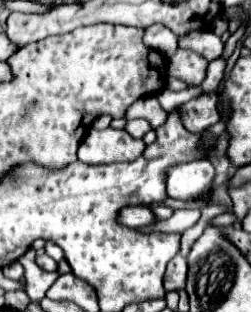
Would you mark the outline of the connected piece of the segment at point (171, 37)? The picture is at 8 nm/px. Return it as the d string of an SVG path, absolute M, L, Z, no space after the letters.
M152 25L152 27L146 27L144 45L170 57L178 49L178 37L172 31L168 31L168 27L164 25Z

